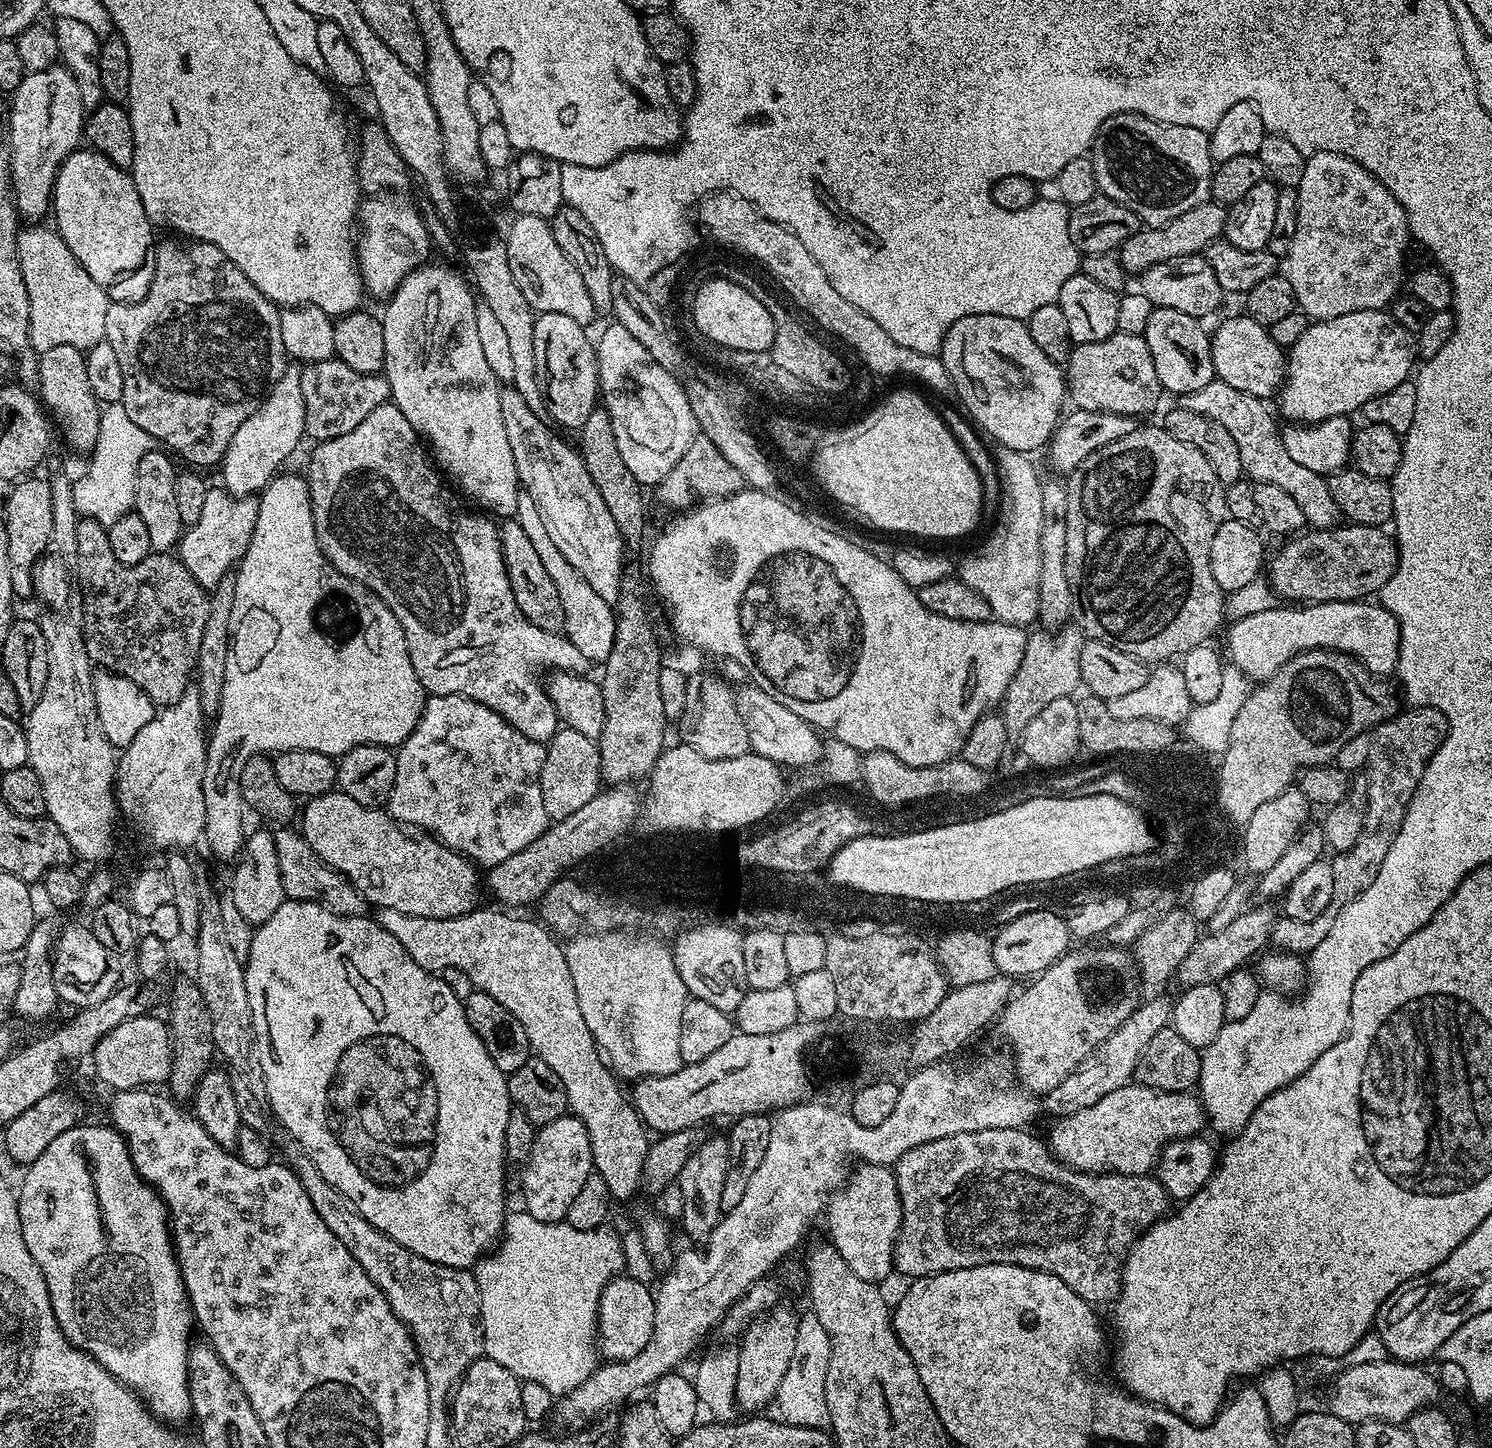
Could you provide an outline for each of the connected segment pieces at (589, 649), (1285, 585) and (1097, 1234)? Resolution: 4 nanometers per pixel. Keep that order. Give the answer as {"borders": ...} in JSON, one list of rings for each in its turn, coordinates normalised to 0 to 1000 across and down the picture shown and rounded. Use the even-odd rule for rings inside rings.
{"borders":[[[[353,338],[349,340],[345,358],[350,363],[353,372],[355,372],[361,385],[363,385],[363,391],[366,391],[366,396],[369,396],[369,400],[374,407],[374,413],[377,413],[377,439],[380,439],[381,443],[387,448],[387,452],[391,453],[392,456],[406,456],[409,454],[410,447],[412,446],[413,424],[411,418],[401,410],[398,410],[398,405],[395,405],[395,402],[393,402],[393,399],[390,399],[390,396],[387,396],[387,394],[385,394],[382,388],[379,388],[377,380],[374,380],[374,377],[371,377],[371,374],[369,372],[369,369],[366,369],[363,355],[361,355],[361,349],[358,349],[358,344],[355,344]]],[[[904,361],[903,365],[893,363],[884,366],[877,366],[865,372],[853,388],[852,407],[861,412],[863,416],[879,416],[888,417],[892,414],[914,414],[927,410],[929,402],[936,396],[938,390],[938,380],[935,372],[928,368],[928,365],[919,362]]],[[[667,779],[666,780],[655,780],[655,782],[645,782],[639,783],[637,786],[629,786],[626,789],[621,789],[618,791],[611,793],[599,805],[601,818],[605,830],[606,840],[603,845],[603,852],[599,863],[599,876],[601,879],[609,881],[608,883],[619,883],[625,881],[629,878],[637,877],[647,877],[653,874],[661,874],[662,873],[676,873],[677,874],[685,874],[692,876],[701,880],[706,880],[720,891],[725,897],[729,898],[733,902],[737,902],[739,898],[747,898],[749,895],[749,884],[743,875],[745,873],[745,864],[755,865],[758,858],[762,853],[767,850],[771,845],[775,845],[781,839],[780,834],[784,831],[784,827],[780,825],[774,826],[769,823],[767,818],[767,812],[751,812],[749,809],[721,809],[718,807],[714,807],[704,795],[701,792],[700,788],[694,785],[691,785],[691,781],[686,779]]]]}

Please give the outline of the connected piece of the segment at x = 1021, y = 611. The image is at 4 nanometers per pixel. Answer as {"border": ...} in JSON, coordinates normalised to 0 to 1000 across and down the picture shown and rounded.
{"border":[[[668,307],[666,310],[668,329],[670,331],[670,354],[665,368],[652,381],[642,387],[642,399],[661,413],[667,427],[689,432],[697,425],[696,405],[698,396],[700,338],[698,332],[695,332],[690,313],[675,309],[674,307]]]}

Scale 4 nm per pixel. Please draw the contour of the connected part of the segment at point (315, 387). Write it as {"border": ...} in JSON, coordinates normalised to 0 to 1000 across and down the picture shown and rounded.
{"border":[[[225,247],[204,251],[201,254],[201,260],[203,277],[205,278],[204,298],[212,305],[237,297],[248,283],[253,283],[253,280],[261,278],[263,275],[260,262],[257,258],[246,260],[240,256],[235,256],[232,250]]]}

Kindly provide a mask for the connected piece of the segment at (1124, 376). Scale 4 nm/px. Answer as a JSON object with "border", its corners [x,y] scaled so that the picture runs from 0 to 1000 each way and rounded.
{"border":[[[748,229],[739,236],[722,238],[718,242],[716,254],[714,251],[714,271],[721,282],[766,289],[777,280],[779,269],[766,232]]]}

